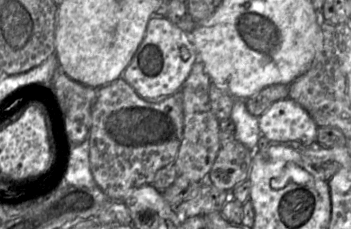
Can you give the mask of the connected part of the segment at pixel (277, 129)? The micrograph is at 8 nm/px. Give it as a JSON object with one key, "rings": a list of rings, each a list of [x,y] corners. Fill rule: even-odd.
{"rings":[[[290,98],[274,102],[259,117],[261,136],[271,143],[316,143],[318,126],[309,113]]]}

